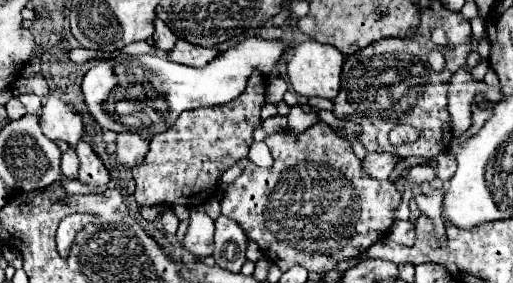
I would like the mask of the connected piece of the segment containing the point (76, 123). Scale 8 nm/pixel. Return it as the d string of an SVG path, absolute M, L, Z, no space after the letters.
M48 98L42 106L40 126L46 136L52 140L64 140L70 146L76 146L84 136L82 116L60 98Z

